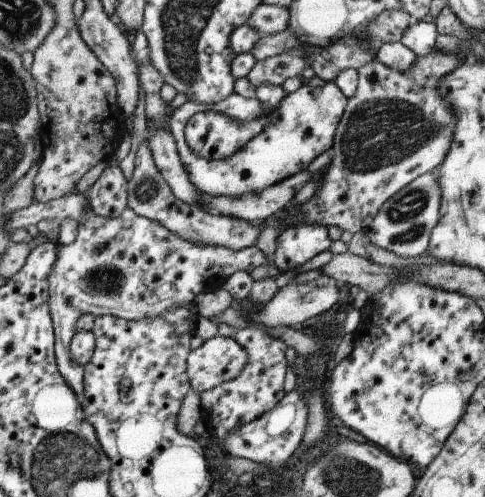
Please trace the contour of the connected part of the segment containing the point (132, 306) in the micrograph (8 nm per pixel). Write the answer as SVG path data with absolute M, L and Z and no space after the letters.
M126 207L118 217L109 217L84 211L77 222L76 237L68 245L59 245L54 259L54 265L48 273L47 291L48 307L54 333L55 362L66 385L80 399L82 395L83 366L78 365L70 357L69 343L76 329L78 317L84 314L100 316L114 316L123 320L140 321L154 319L166 313L170 307L190 305L194 297L219 275L226 279L231 273L242 270L250 272L258 265L265 263L264 253L255 245L246 249L232 251L218 245L198 245L192 241L184 241L176 237L162 225L151 219L136 215L132 209Z

